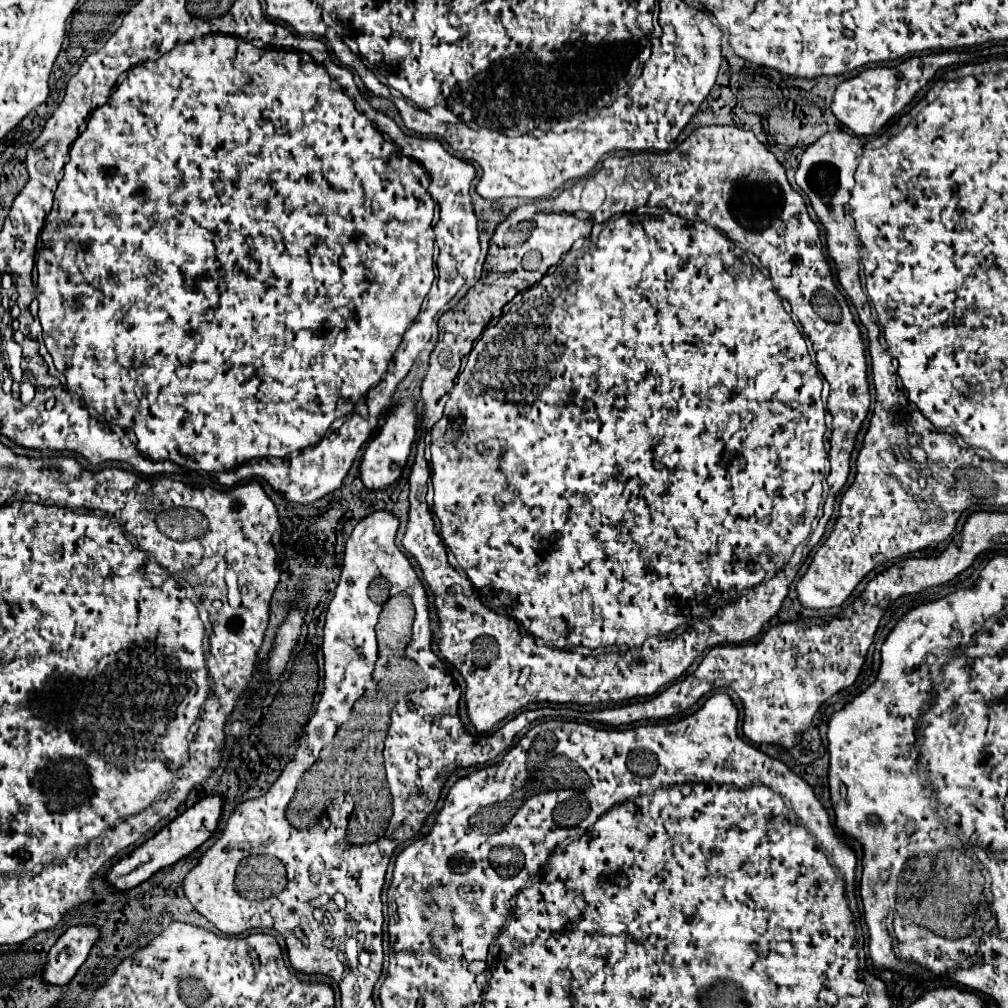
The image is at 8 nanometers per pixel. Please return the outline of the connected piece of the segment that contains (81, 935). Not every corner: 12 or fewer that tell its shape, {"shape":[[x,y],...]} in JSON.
{"shape":[[70,927],[48,951],[42,979],[68,985],[98,939]]}

